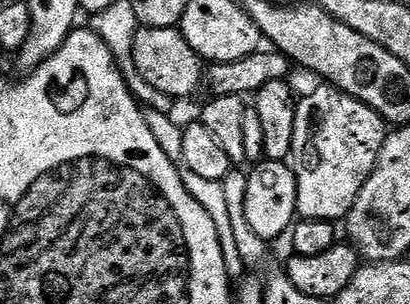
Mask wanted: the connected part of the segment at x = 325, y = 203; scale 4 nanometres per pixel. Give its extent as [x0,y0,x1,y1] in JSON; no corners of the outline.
[293,84,389,223]

